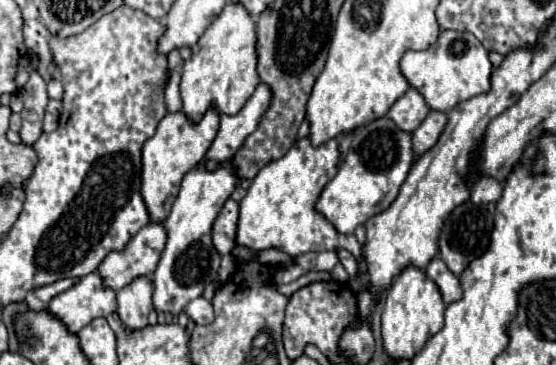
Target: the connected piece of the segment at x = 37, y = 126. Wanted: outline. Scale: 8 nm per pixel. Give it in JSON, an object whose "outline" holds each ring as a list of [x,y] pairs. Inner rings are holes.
{"outline":[[[32,73],[28,83],[22,87],[22,101],[24,101],[24,109],[22,109],[20,139],[22,145],[30,147],[42,135],[42,119],[48,103],[46,81],[38,73]]]}

